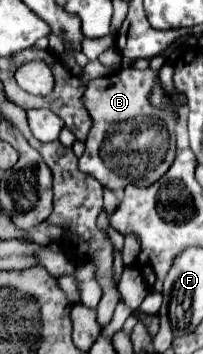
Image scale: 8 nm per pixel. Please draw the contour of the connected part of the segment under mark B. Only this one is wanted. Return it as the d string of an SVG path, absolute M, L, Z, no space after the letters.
M120 68L108 76L90 80L86 86L82 102L92 118L92 128L78 166L114 192L124 190L128 184L154 184L176 158L176 118L148 102L148 92L154 84L154 70Z

